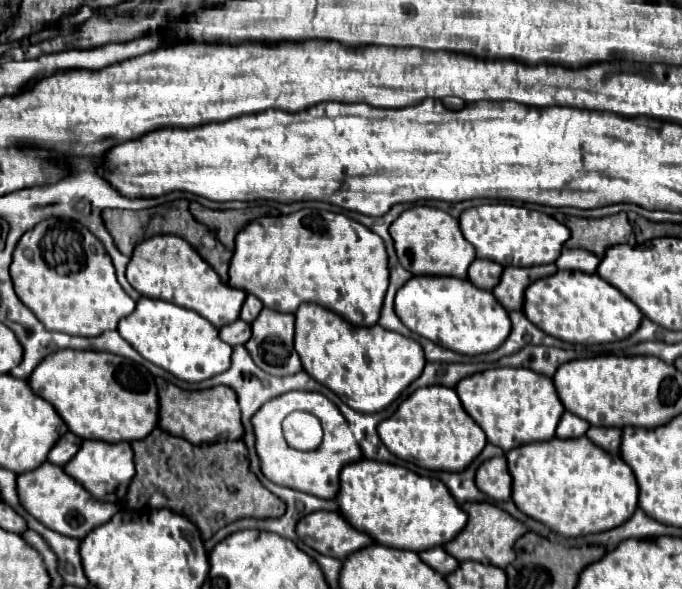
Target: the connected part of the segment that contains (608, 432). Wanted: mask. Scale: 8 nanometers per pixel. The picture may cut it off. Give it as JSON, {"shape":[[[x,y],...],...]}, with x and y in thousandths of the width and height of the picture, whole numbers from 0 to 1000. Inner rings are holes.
{"shape":[[[865,725],[859,732],[862,745],[868,745],[877,759],[891,769],[906,769],[912,752],[912,728],[909,725]]]}

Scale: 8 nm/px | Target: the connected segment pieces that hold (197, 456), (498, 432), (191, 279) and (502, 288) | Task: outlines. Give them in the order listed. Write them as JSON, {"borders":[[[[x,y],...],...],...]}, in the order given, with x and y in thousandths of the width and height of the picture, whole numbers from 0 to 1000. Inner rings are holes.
{"borders":[[[[226,728],[214,745],[194,752],[199,766],[199,806],[191,820],[182,857],[188,864],[246,861],[264,871],[293,898],[296,915],[308,915],[320,898],[355,878],[411,878],[416,851],[399,840],[384,820],[381,830],[361,830],[378,810],[367,800],[364,759],[358,749],[326,749],[311,756],[282,756],[267,742]],[[305,823],[305,830],[302,830]]],[[[730,623],[695,633],[689,640],[680,640],[669,654],[669,664],[680,694],[686,694],[686,705],[710,728],[716,749],[736,759],[739,766],[748,766],[751,759],[762,759],[768,752],[809,745],[815,722],[827,701],[812,647],[765,623]]],[[[229,399],[202,413],[191,436],[185,474],[205,501],[282,525],[299,535],[299,542],[305,542],[320,559],[349,542],[352,521],[361,508],[355,491],[326,480],[317,460],[279,419],[279,413],[252,399]]],[[[798,450],[798,453],[742,453],[739,467],[733,470],[733,480],[727,484],[727,508],[745,525],[745,528],[762,528],[768,511],[768,494],[780,480],[780,474],[804,470],[815,463],[815,450]]]]}

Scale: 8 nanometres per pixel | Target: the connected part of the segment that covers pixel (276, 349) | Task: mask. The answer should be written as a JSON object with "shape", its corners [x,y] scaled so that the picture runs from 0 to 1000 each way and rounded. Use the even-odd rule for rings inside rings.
{"shape":[[[384,525],[381,535],[370,545],[370,572],[361,582],[361,593],[367,596],[372,616],[393,630],[396,637],[431,637],[443,626],[440,606],[431,596],[431,535],[428,531],[411,531],[411,528],[399,528],[399,525]]]}

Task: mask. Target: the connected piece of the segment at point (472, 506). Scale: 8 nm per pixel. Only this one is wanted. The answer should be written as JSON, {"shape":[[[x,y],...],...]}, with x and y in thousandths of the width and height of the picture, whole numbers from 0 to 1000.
{"shape":[[[680,854],[677,864],[683,871],[689,871],[686,891],[683,898],[660,922],[651,925],[651,932],[669,946],[672,952],[704,952],[704,956],[721,956],[727,963],[742,963],[757,949],[754,939],[754,922],[760,919],[760,912],[765,912],[768,905],[774,905],[774,895],[754,881],[748,871],[742,871],[739,864],[721,857],[721,854]]]}

